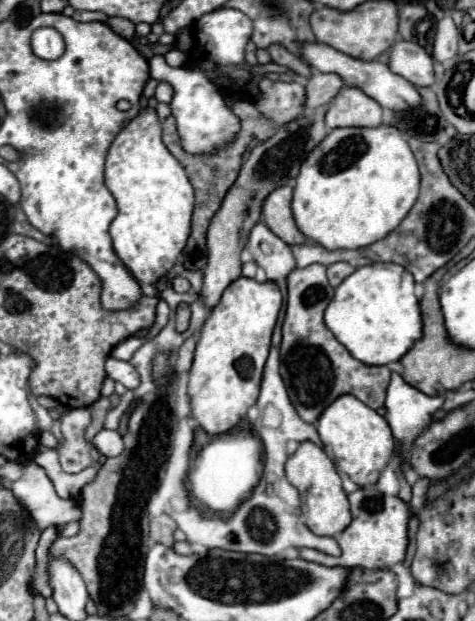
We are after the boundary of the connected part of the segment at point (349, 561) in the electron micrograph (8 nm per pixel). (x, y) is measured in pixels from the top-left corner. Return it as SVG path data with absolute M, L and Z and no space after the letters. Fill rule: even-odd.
M418 478L412 486L412 498L410 503L403 503L399 497L383 495L375 485L359 487L355 493L349 495L351 503L351 523L349 527L339 533L335 539L341 547L340 557L333 557L314 549L303 548L300 557L307 561L313 561L327 565L328 567L361 567L361 569L385 569L395 563L401 563L405 559L407 549L407 523L409 523L409 509L418 512L431 498L431 481L428 478Z

